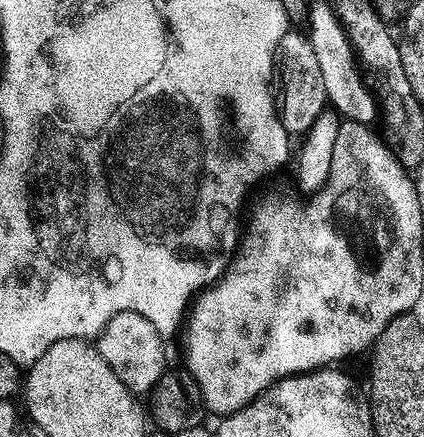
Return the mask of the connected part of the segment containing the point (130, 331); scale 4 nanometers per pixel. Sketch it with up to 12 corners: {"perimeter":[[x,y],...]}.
{"perimeter":[[135,312],[96,337],[100,358],[135,394],[167,371],[164,338]]}

